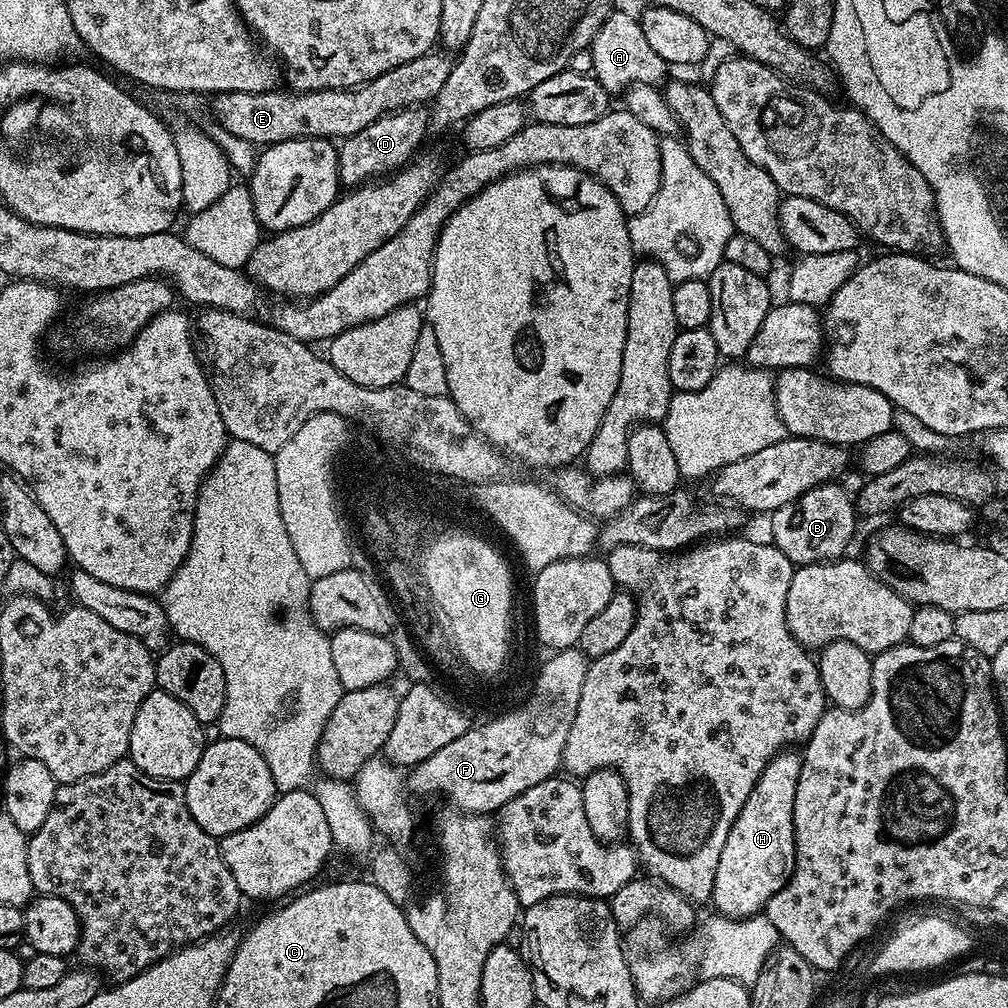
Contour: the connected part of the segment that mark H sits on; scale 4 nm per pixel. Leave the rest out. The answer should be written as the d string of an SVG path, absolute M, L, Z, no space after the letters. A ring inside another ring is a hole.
M797 751L780 752L763 768L758 782L748 792L746 802L726 838L715 871L711 903L716 906L715 911L719 915L735 920L759 915L770 898L780 892L792 877L796 864L794 794L797 793L801 762Z

